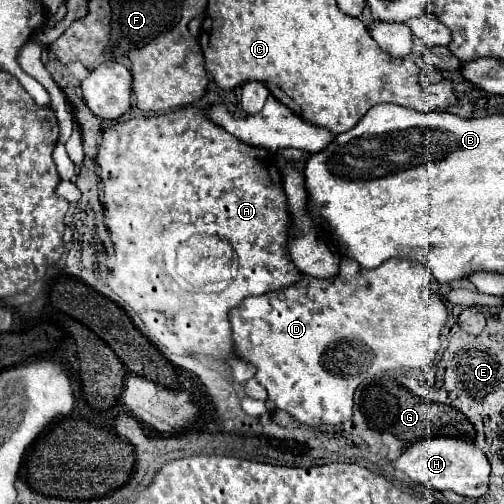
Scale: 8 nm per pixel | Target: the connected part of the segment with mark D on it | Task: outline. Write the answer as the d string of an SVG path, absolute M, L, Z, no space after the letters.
M342 257L340 261L340 275L334 281L322 281L322 279L312 279L310 275L304 275L304 279L298 285L280 289L280 291L272 291L272 293L264 293L260 297L248 297L244 299L238 307L234 307L230 311L230 323L232 323L232 337L234 337L234 353L236 357L248 359L250 363L256 363L258 371L256 371L256 381L268 391L268 399L282 411L290 413L298 423L304 425L338 425L344 423L352 417L352 397L356 387L370 375L376 375L380 371L392 371L392 369L418 369L418 367L426 367L436 359L436 351L440 347L440 331L446 323L448 317L448 309L444 299L440 297L440 283L436 281L436 277L432 275L432 271L428 271L428 267L424 267L424 263L412 261L412 259L388 259L384 261L380 267L376 269L368 269L364 271L362 267L358 267L358 263L354 259Z

